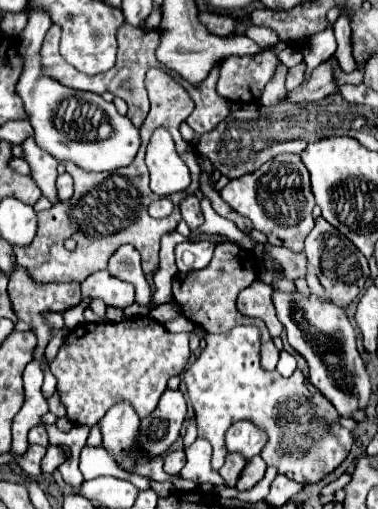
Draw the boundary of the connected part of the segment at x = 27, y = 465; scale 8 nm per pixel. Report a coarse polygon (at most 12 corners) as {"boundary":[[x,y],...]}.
{"boundary":[[29,446],[17,464],[33,478],[41,476],[43,446]]}

